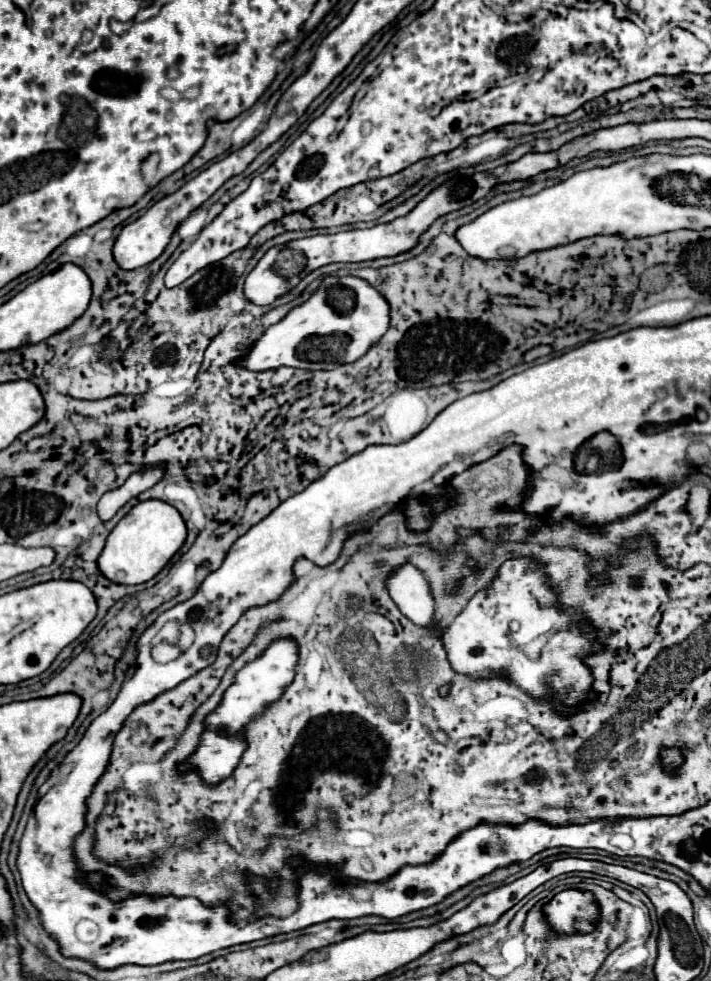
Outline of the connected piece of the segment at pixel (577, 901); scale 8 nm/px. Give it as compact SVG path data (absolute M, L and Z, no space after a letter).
M563 890L545 906L545 916L557 934L585 934L595 928L599 908L591 892Z

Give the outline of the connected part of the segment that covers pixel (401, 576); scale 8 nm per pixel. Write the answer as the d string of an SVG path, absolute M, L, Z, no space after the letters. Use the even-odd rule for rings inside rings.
M409 562L401 564L385 578L385 586L391 600L411 622L421 628L433 628L437 624L431 586L419 568Z

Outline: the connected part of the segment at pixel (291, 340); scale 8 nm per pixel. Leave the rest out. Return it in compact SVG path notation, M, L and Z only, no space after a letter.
M327 276L307 302L291 308L281 322L269 326L263 336L253 342L249 352L233 362L233 366L251 372L265 372L281 366L333 370L339 364L359 360L379 342L387 328L389 304L371 284L355 276Z

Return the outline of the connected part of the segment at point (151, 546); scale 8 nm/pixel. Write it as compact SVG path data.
M145 500L131 508L127 516L107 536L105 548L97 560L101 574L115 584L143 584L151 580L173 558L187 538L181 514L161 500Z

